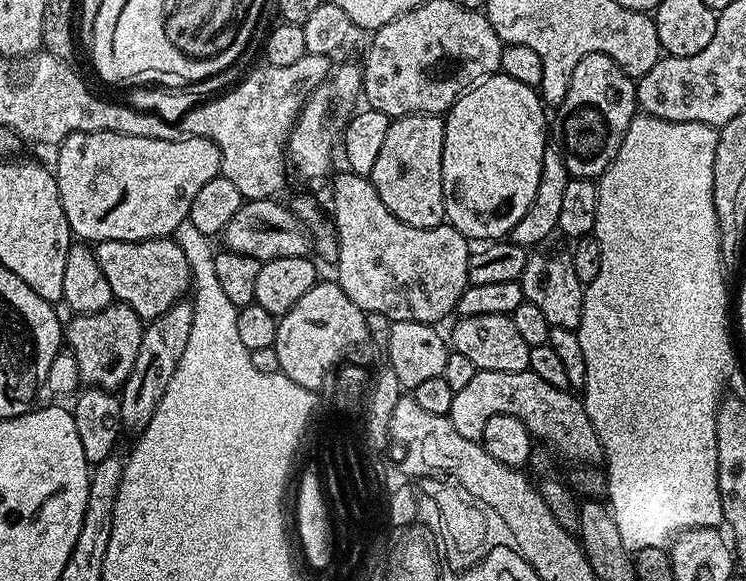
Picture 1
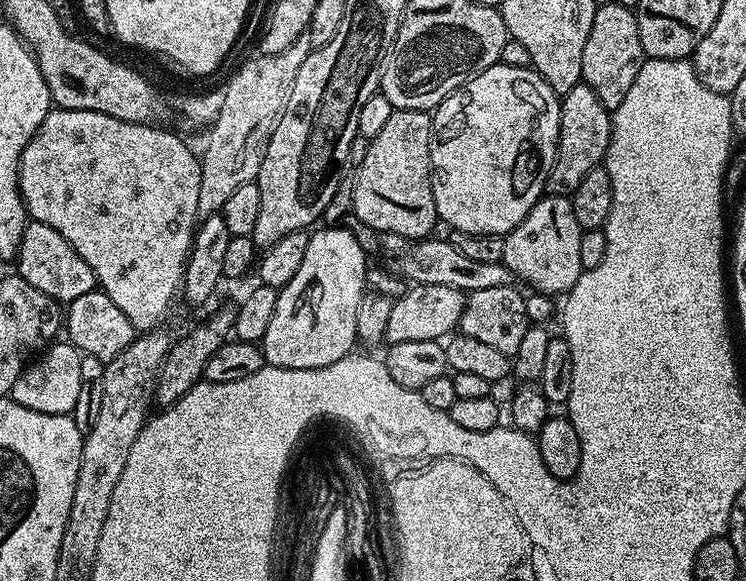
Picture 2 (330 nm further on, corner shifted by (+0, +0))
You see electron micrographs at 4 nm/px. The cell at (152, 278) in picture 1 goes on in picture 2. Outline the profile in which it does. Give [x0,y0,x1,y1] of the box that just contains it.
[14,220,97,306]

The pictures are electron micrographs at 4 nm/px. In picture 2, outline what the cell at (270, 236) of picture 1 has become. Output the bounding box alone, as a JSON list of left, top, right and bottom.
[395,238,513,294]

